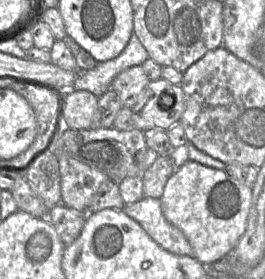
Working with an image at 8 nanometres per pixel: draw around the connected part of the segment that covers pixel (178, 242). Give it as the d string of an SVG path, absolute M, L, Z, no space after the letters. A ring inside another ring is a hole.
M144 197L141 200L125 204L123 212L141 225L150 238L166 251L181 255L193 257L193 250L185 235L177 227L169 223L163 215L160 199Z

